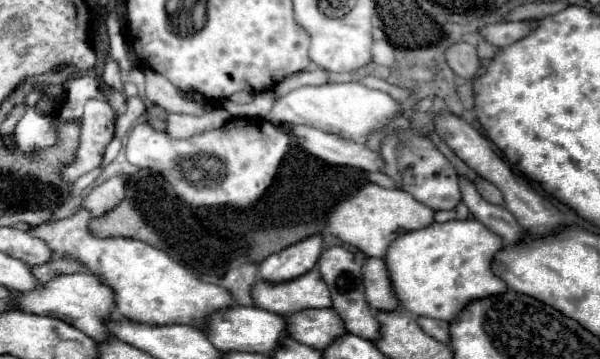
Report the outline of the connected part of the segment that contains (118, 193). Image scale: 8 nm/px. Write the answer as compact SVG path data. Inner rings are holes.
M113 177L93 187L83 199L81 207L91 211L91 215L101 215L101 211L109 211L109 207L115 207L125 197L125 181L127 177Z

